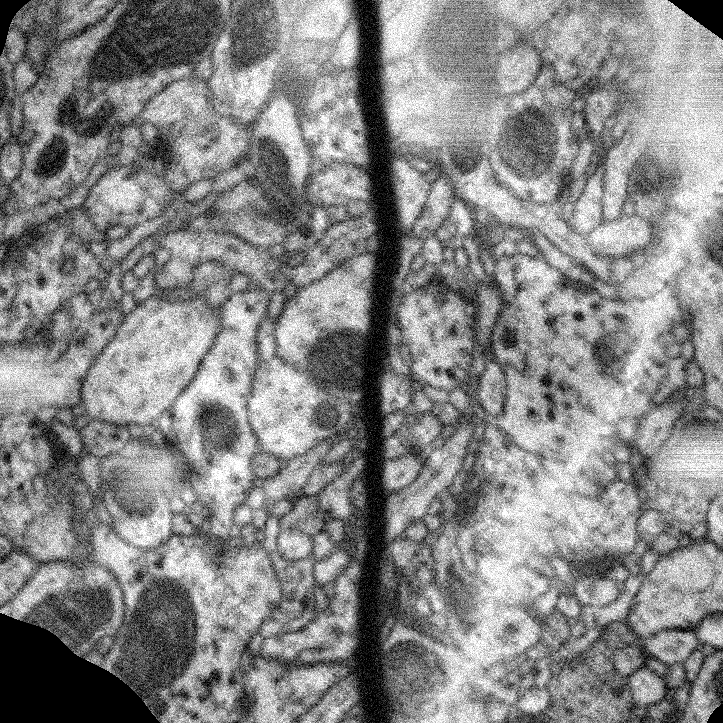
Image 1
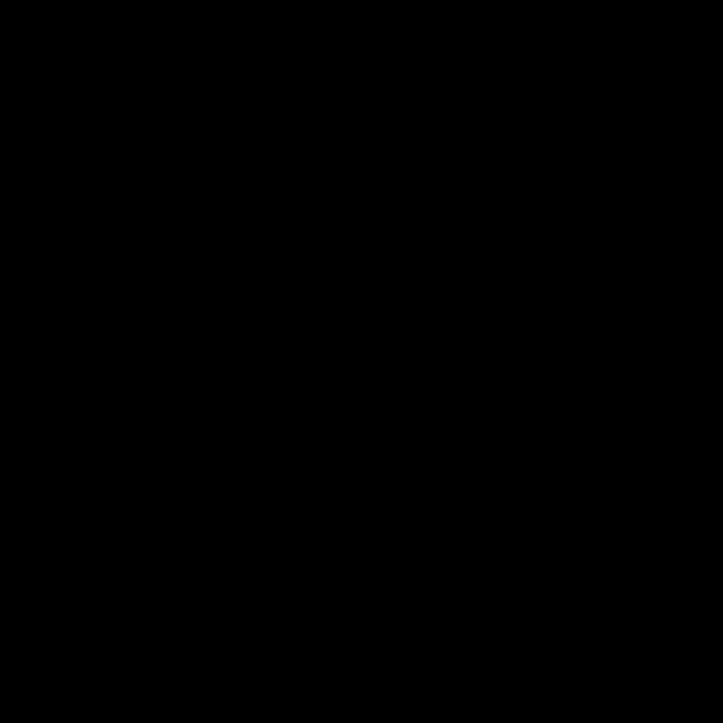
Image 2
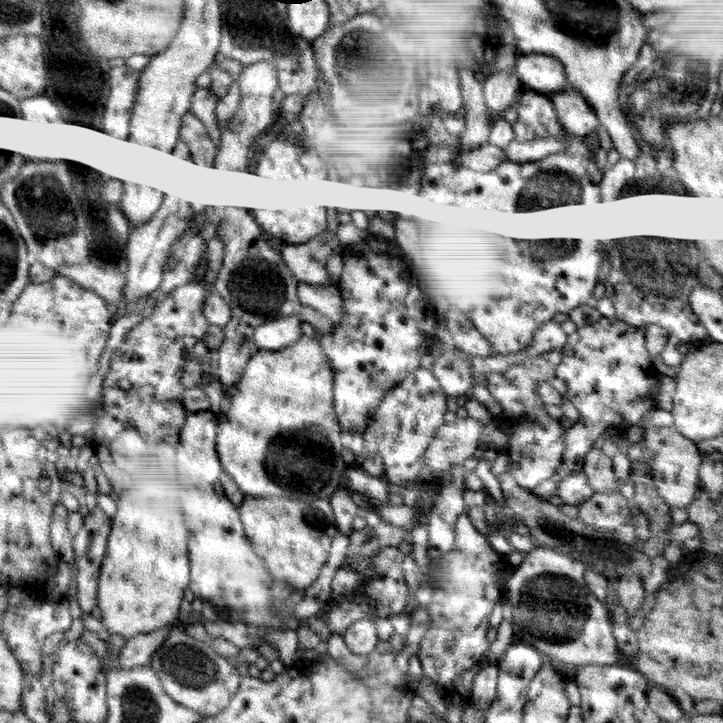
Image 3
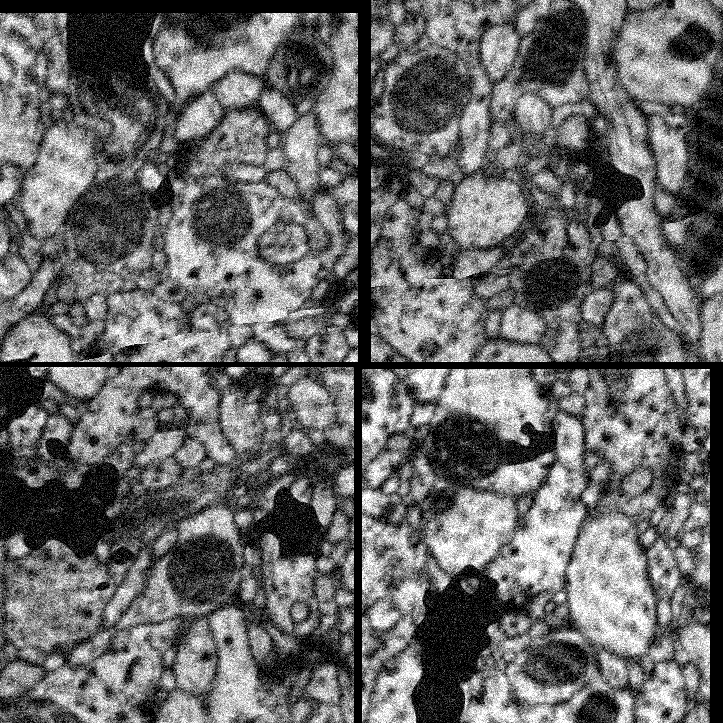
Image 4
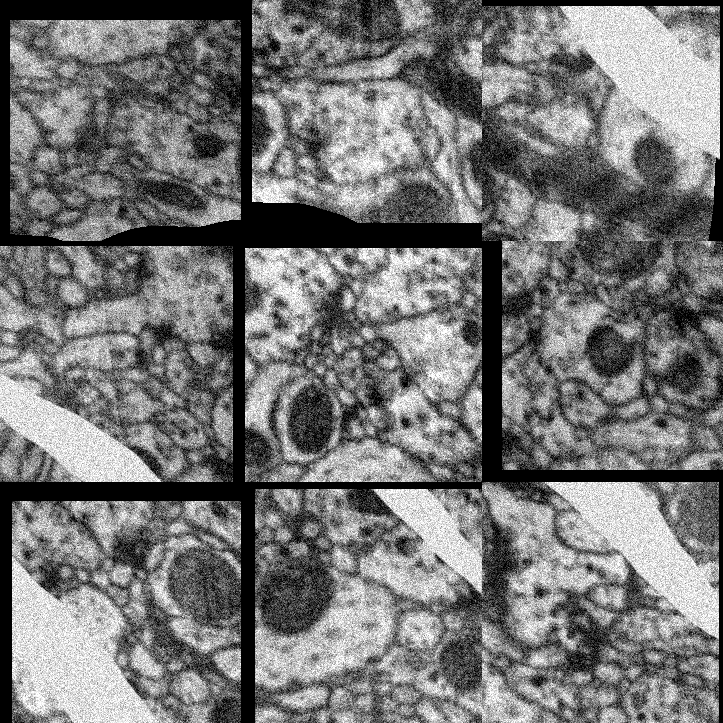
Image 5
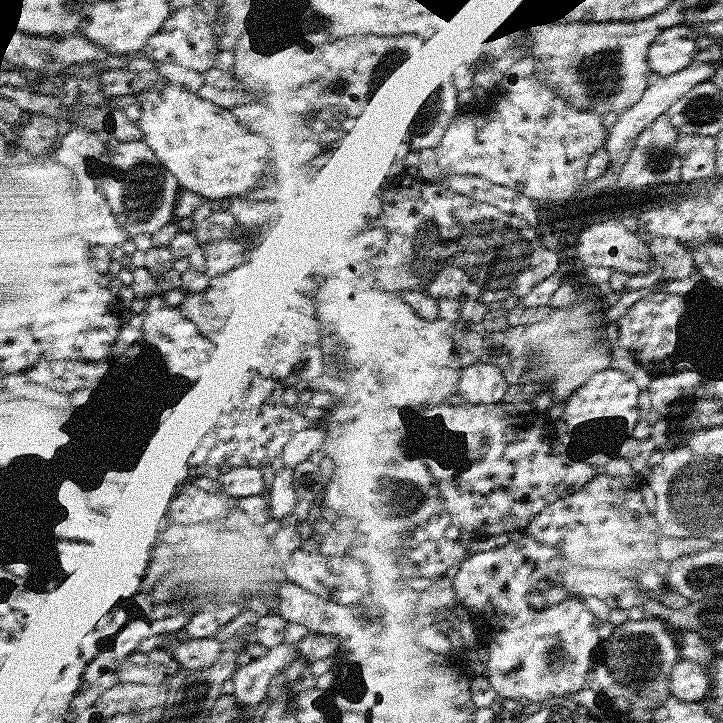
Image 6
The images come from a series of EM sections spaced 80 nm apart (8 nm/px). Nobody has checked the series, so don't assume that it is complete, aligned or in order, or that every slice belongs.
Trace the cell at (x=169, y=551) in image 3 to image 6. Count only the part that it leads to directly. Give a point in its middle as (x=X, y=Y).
(x=204, y=145)

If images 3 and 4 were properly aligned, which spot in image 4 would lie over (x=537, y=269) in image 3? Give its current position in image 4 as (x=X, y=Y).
(x=225, y=258)

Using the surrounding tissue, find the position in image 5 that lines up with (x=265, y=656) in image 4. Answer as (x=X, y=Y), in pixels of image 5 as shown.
(x=581, y=598)

